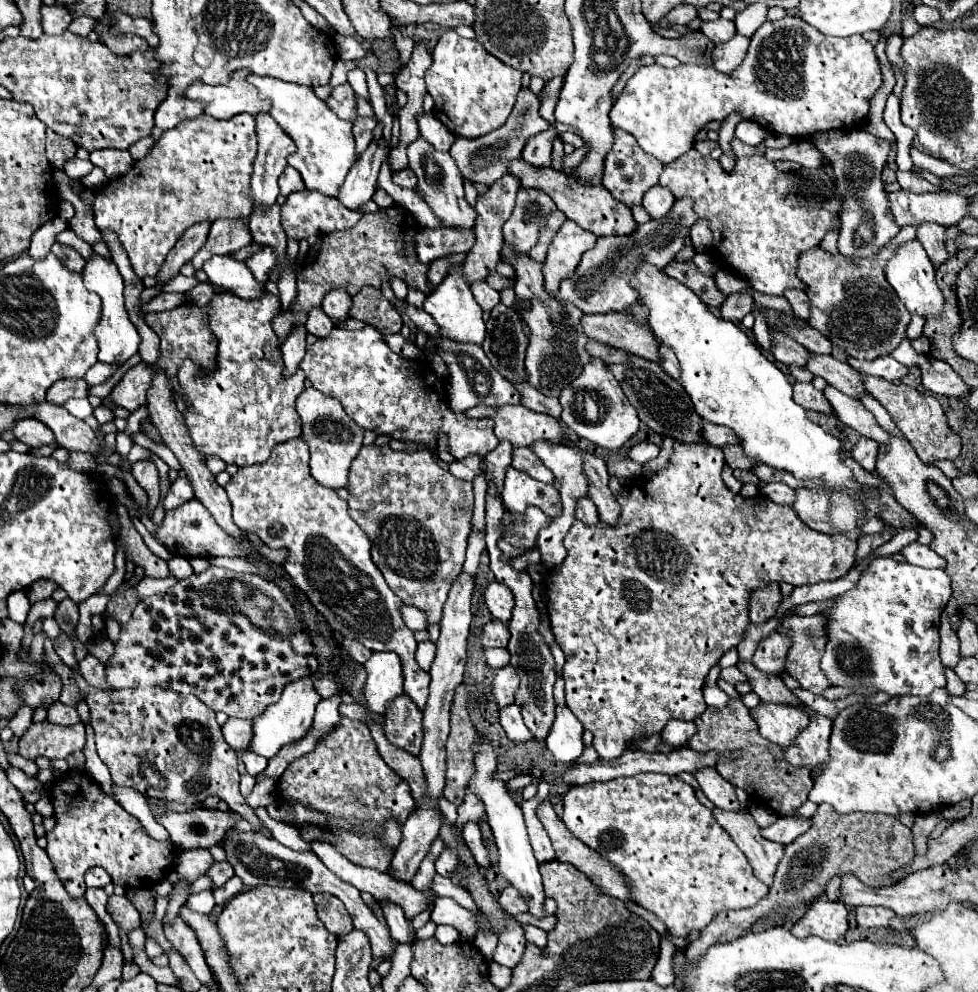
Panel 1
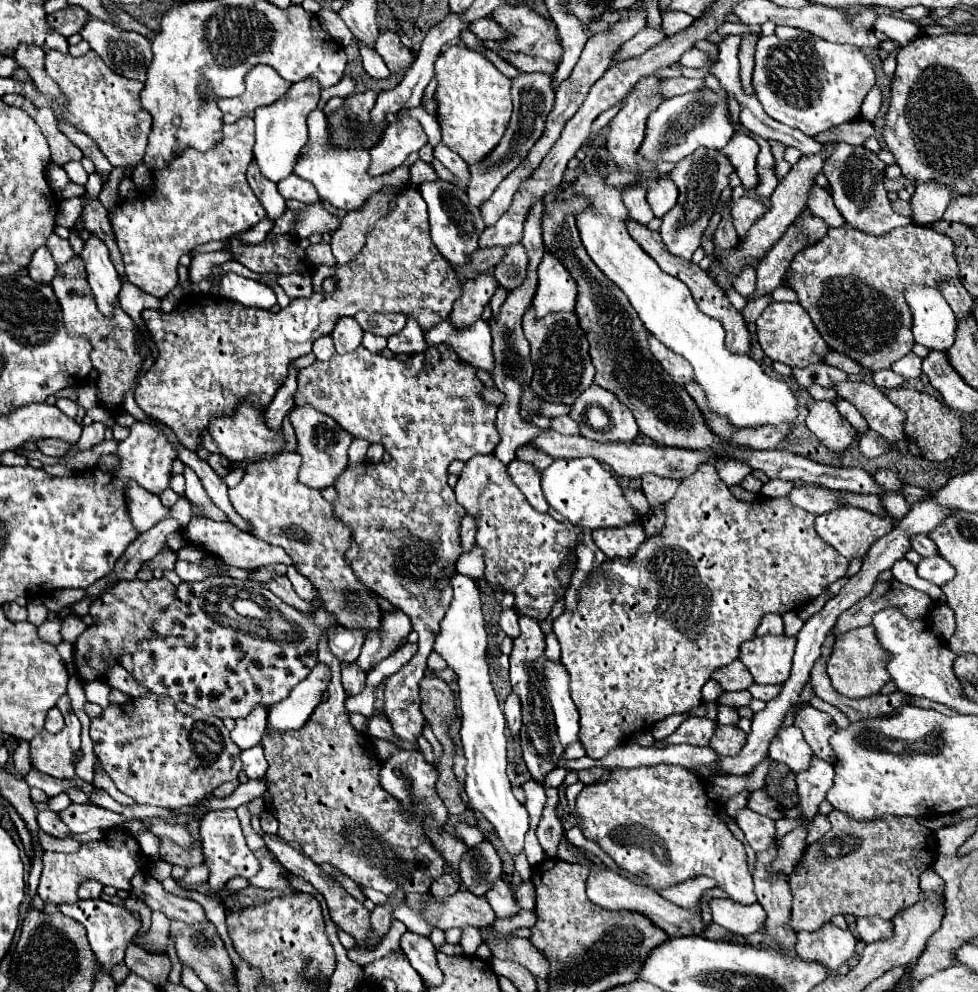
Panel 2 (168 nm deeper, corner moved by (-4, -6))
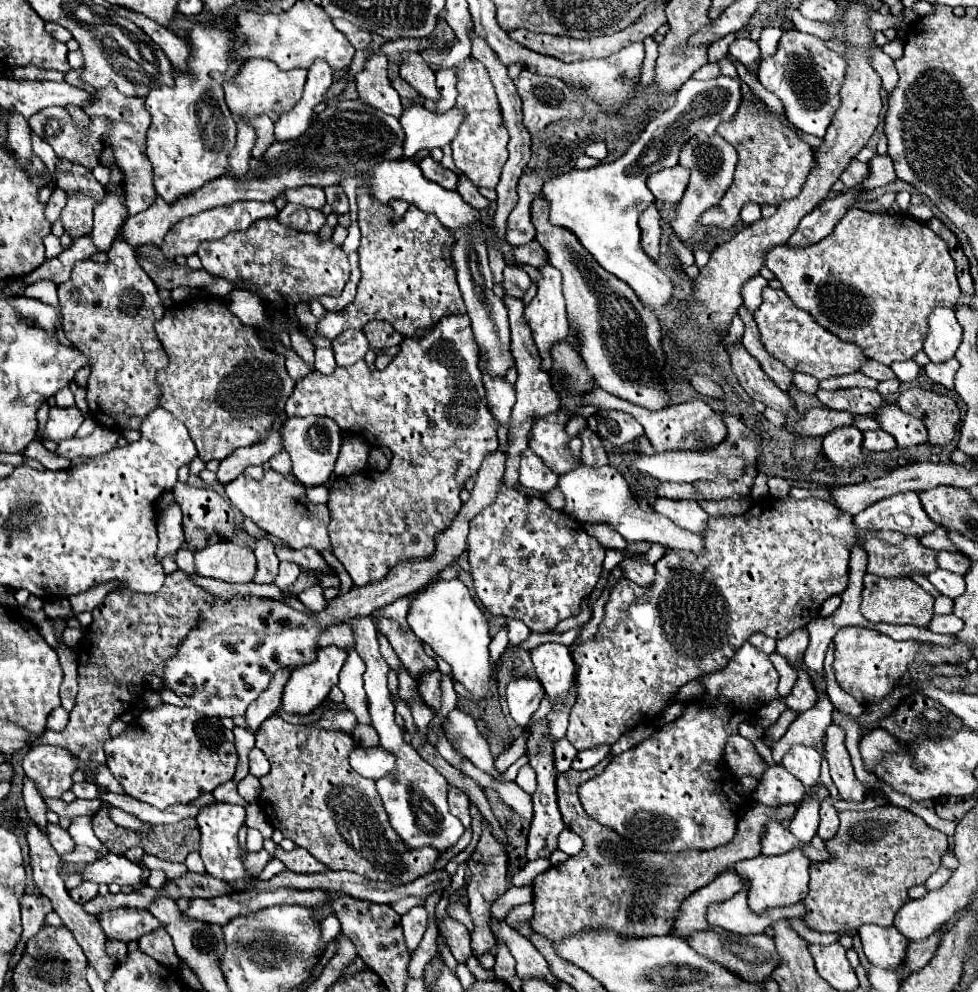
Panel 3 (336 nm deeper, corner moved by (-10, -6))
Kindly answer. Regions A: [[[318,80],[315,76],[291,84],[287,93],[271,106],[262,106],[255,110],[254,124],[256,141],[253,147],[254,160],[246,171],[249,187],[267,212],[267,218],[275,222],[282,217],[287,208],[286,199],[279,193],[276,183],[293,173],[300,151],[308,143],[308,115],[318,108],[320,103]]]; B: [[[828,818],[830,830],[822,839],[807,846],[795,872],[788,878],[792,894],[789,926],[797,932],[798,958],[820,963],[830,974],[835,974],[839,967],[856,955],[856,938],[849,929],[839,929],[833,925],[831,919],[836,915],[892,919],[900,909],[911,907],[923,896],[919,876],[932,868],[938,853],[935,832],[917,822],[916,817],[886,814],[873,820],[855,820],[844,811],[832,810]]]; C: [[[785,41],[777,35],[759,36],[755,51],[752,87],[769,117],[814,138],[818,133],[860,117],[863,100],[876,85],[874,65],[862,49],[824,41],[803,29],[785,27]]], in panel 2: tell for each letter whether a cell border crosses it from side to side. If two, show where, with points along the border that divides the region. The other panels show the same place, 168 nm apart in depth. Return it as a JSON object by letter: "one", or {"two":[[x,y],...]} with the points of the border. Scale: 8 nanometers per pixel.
{"A":{"two":[[254,159],[260,172],[275,183]]},"B":{"two":[[830,922],[826,922],[816,930],[799,930],[797,932]]},"C":"one"}

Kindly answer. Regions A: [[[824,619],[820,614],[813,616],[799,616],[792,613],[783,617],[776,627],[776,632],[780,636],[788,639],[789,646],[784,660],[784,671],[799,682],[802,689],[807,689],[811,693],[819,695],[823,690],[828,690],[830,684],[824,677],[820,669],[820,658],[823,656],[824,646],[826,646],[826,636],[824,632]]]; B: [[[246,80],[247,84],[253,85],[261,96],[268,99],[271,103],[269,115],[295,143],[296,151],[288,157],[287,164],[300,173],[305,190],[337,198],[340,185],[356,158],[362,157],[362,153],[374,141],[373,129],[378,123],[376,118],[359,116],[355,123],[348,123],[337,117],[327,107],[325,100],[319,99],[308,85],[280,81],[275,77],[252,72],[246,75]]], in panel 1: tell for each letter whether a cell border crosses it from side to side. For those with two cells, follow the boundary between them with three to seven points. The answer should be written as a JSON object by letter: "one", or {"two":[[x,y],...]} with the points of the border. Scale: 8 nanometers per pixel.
{"A":"one","B":{"two":[[352,124],[351,132],[356,157]]}}

